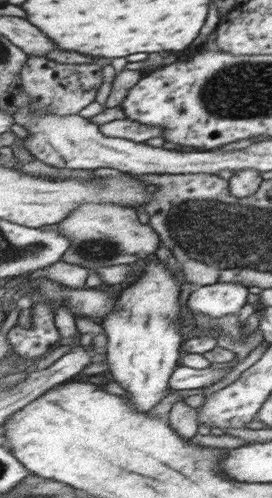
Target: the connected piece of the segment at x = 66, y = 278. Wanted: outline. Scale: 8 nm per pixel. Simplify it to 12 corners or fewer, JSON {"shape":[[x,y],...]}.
{"shape":[[62,260],[32,272],[74,289],[88,284],[92,270]]}

